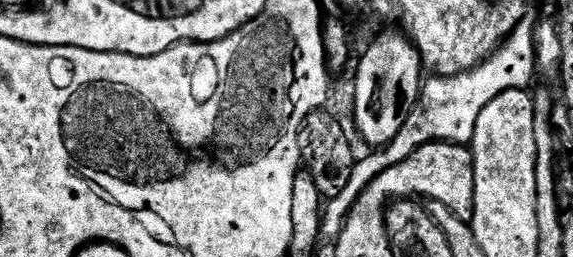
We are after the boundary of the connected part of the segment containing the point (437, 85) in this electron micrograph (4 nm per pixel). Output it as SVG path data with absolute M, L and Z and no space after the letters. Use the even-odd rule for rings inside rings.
M526 20L517 25L499 49L474 70L450 78L430 77L430 82L428 79L422 85L421 97L418 98L403 128L399 128L399 136L395 136L395 140L391 140L387 145L369 152L362 162L361 159L354 161L351 180L347 180L347 188L343 188L339 196L328 199L323 210L322 235L329 240L336 239L341 233L341 227L348 217L350 207L369 187L371 180L375 180L375 176L379 176L387 168L407 160L407 156L416 152L418 146L426 146L429 142L472 143L479 112L483 112L483 108L487 108L487 104L491 104L491 100L495 100L495 96L503 92L532 87L533 73L538 73L538 70L535 26L532 21Z

